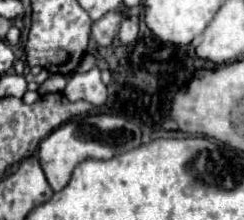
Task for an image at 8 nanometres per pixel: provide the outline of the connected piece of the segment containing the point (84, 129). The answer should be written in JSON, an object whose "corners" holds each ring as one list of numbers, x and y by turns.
{"corners":[[96,114,96,116,84,116,82,120,70,120,56,128,48,138,40,142,38,148,38,158,42,164,42,170,46,174,46,180,50,182,50,188,54,192,62,190,70,176,72,170,76,168,78,162,94,158,94,160,110,160,114,156,120,156,128,150,134,150,142,146,142,132,140,128,122,118,122,116,112,116,112,114]]}

